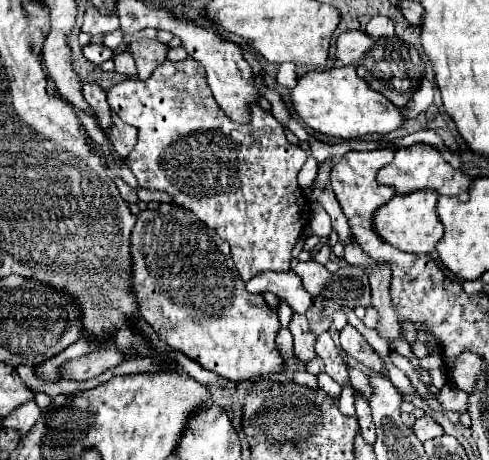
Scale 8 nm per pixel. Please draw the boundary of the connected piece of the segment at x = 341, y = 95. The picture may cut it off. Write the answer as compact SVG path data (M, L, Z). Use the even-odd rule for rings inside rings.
M353 65L333 67L325 71L307 71L297 79L297 85L291 89L289 99L297 117L305 127L341 139L355 139L371 133L391 133L403 125L401 111L381 97L381 93L369 89L363 79L357 77Z

